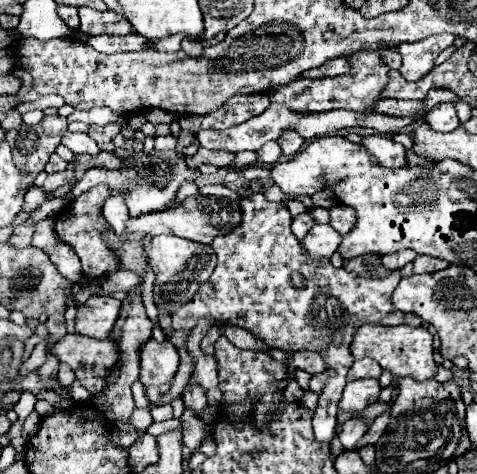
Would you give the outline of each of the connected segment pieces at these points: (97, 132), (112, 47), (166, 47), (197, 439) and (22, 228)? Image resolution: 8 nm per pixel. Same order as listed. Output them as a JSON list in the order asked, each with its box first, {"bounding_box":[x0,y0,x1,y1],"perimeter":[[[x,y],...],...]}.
[{"bounding_box":[88,122,122,150],"perimeter":[[[110,122],[106,126],[96,126],[96,124],[88,124],[88,134],[96,140],[96,144],[100,144],[100,150],[114,150],[114,138],[122,132],[122,124],[118,122]]]},{"bounding_box":[88,34,146,52],"perimeter":[[[128,34],[128,36],[92,36],[88,44],[98,50],[98,52],[134,52],[146,46],[146,38],[138,34]]]},{"bounding_box":[150,34,185,52],"perimeter":[[[175,34],[162,39],[154,39],[150,42],[152,48],[163,52],[177,52],[181,49],[181,41],[185,38],[185,34]]]},{"bounding_box":[183,409,205,452],"perimeter":[[[185,409],[185,420],[183,421],[183,444],[193,452],[198,451],[205,438],[205,423],[198,418],[194,412]]]},{"bounding_box":[8,224,34,248],"perimeter":[[[18,224],[18,226],[14,226],[14,234],[12,234],[12,238],[8,242],[12,246],[26,248],[26,246],[30,246],[32,236],[34,236],[34,224]]]}]

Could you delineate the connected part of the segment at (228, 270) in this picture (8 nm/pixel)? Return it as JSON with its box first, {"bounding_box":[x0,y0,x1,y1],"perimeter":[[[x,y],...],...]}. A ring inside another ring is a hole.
{"bounding_box":[172,192,404,442],"perimeter":[[[252,192],[250,196],[242,198],[240,206],[244,208],[244,220],[240,228],[226,236],[218,236],[212,242],[212,248],[218,256],[216,270],[212,278],[194,294],[192,300],[182,304],[172,314],[172,328],[174,330],[190,330],[192,318],[210,318],[216,322],[230,322],[236,326],[242,326],[250,330],[258,340],[262,340],[270,348],[280,348],[286,352],[298,352],[303,350],[316,350],[322,352],[330,380],[326,388],[320,394],[320,404],[314,410],[312,426],[314,426],[314,438],[316,442],[332,442],[336,438],[336,414],[338,414],[338,400],[342,396],[348,368],[352,366],[354,358],[348,350],[348,344],[352,342],[352,336],[356,328],[364,324],[380,324],[380,320],[386,320],[386,326],[398,326],[402,324],[404,314],[394,308],[390,296],[400,282],[400,272],[392,270],[384,278],[362,278],[356,272],[348,272],[344,268],[334,268],[328,258],[314,258],[310,260],[300,242],[290,232],[292,216],[282,202],[270,202],[262,192]]]}

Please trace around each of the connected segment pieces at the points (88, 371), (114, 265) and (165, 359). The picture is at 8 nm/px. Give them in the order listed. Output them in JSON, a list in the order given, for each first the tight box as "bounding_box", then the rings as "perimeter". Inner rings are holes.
[{"bounding_box":[52,334,120,396],"perimeter":[[[66,334],[52,352],[58,360],[72,366],[76,380],[92,396],[104,392],[110,370],[120,362],[118,344],[110,336],[98,340],[82,334]]]},{"bounding_box":[54,184,120,278],"perimeter":[[[104,184],[94,186],[90,190],[86,190],[84,194],[80,194],[76,200],[72,200],[58,216],[56,216],[56,224],[54,230],[58,234],[58,238],[62,242],[66,242],[68,246],[74,248],[74,252],[78,254],[80,262],[82,262],[82,272],[88,278],[102,278],[108,272],[118,270],[120,266],[120,258],[116,256],[116,252],[104,242],[104,234],[108,232],[110,224],[108,220],[102,216],[102,204],[108,198],[108,186],[104,188]]]},{"bounding_box":[140,340,178,404],"perimeter":[[[148,340],[148,344],[144,344],[144,350],[140,352],[142,352],[140,382],[146,388],[148,400],[152,404],[160,404],[160,400],[164,398],[160,388],[172,382],[178,370],[178,350],[168,340],[164,344],[158,344],[156,340]]]}]

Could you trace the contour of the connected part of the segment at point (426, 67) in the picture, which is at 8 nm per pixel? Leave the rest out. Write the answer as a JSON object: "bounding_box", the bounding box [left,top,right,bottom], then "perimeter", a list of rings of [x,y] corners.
{"bounding_box":[398,34,456,82],"perimeter":[[[440,34],[440,36],[430,36],[418,42],[404,42],[398,46],[398,52],[402,56],[402,68],[400,74],[414,82],[420,80],[420,76],[426,76],[438,58],[438,54],[454,44],[456,36],[452,34]]]}

